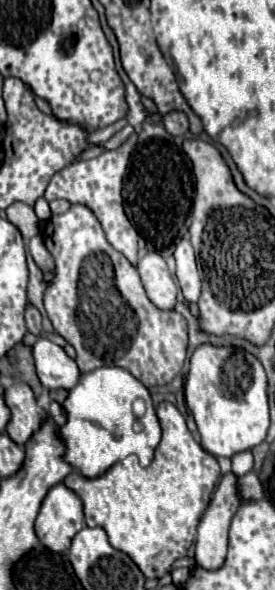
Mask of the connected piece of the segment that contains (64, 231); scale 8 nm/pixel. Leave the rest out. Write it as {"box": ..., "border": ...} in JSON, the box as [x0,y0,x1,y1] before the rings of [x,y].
{"box":[42,204,186,388],"border":[[[74,204],[64,214],[52,216],[44,228],[42,238],[54,260],[54,276],[46,284],[44,308],[54,332],[60,334],[70,346],[74,346],[80,372],[86,374],[102,366],[120,366],[146,388],[168,384],[180,372],[186,360],[186,320],[176,310],[164,312],[148,300],[136,268],[128,264],[128,260],[124,260],[124,256],[120,256],[120,252],[116,252],[108,240],[104,240],[100,222],[82,204]]]}

